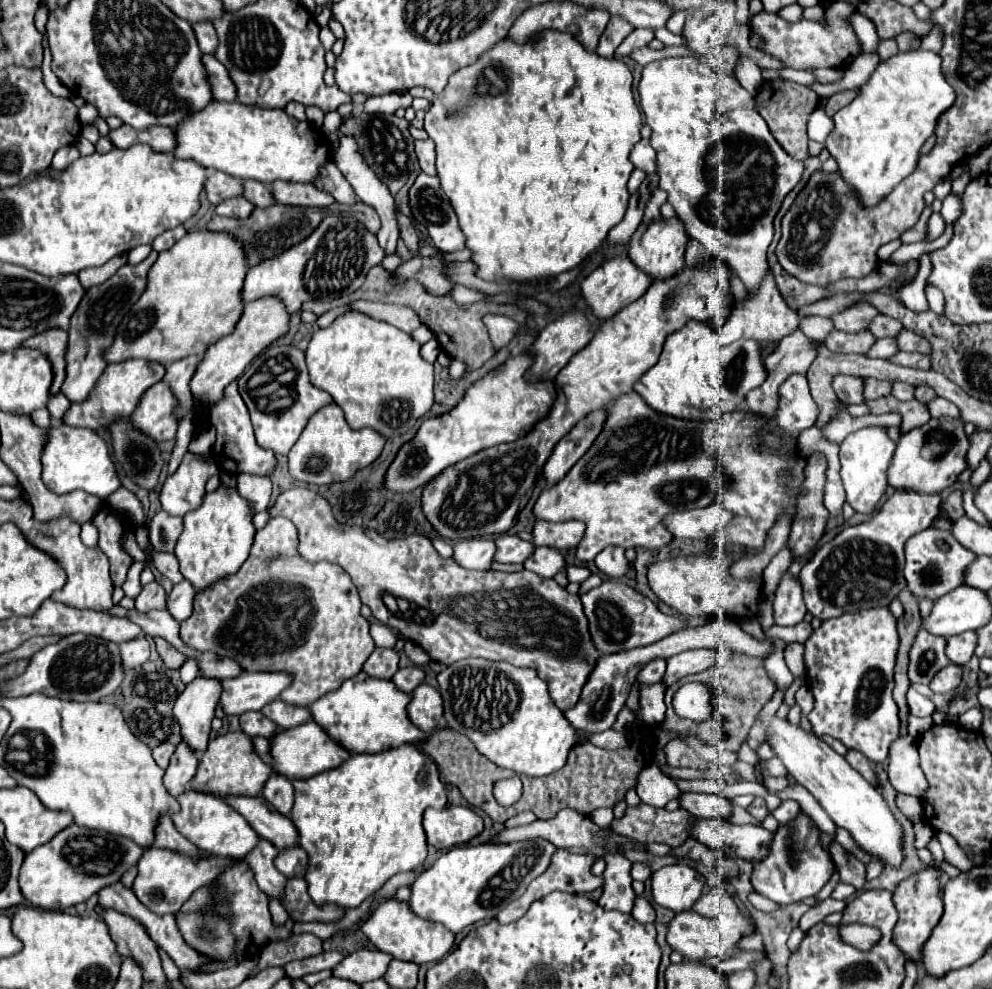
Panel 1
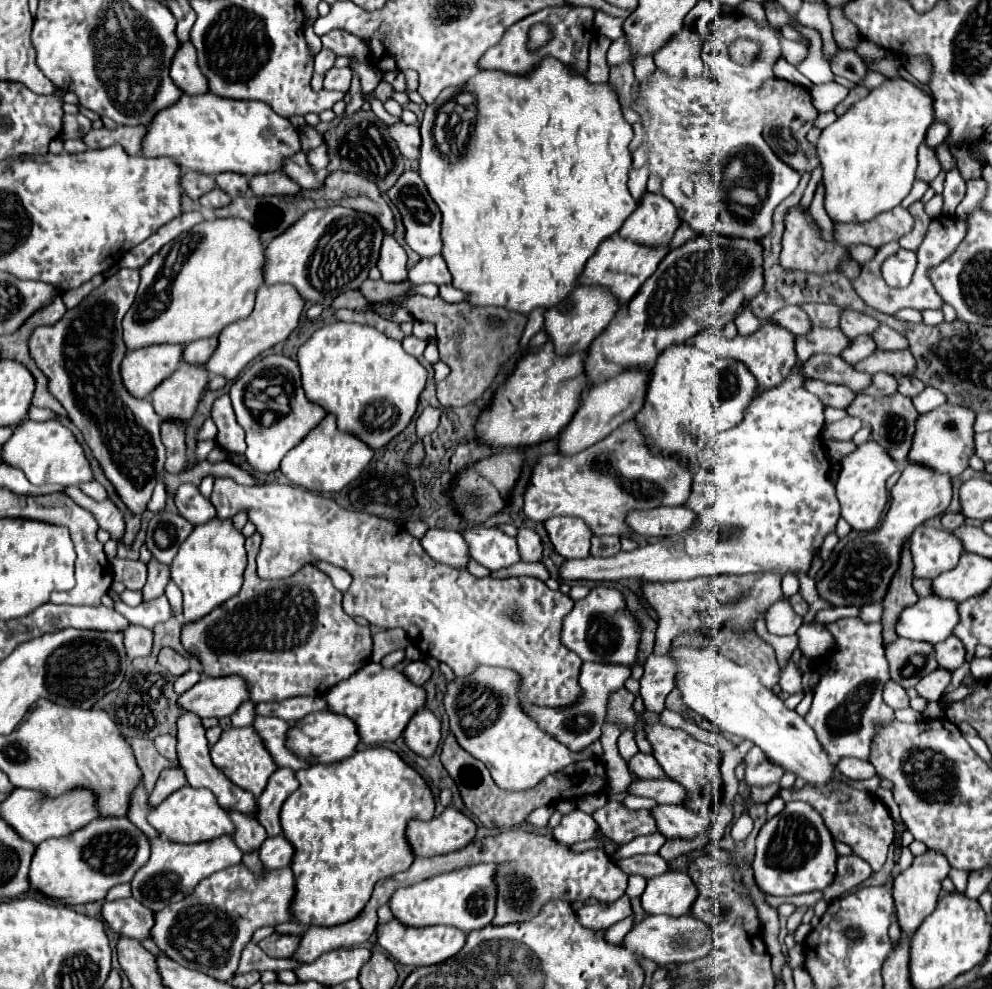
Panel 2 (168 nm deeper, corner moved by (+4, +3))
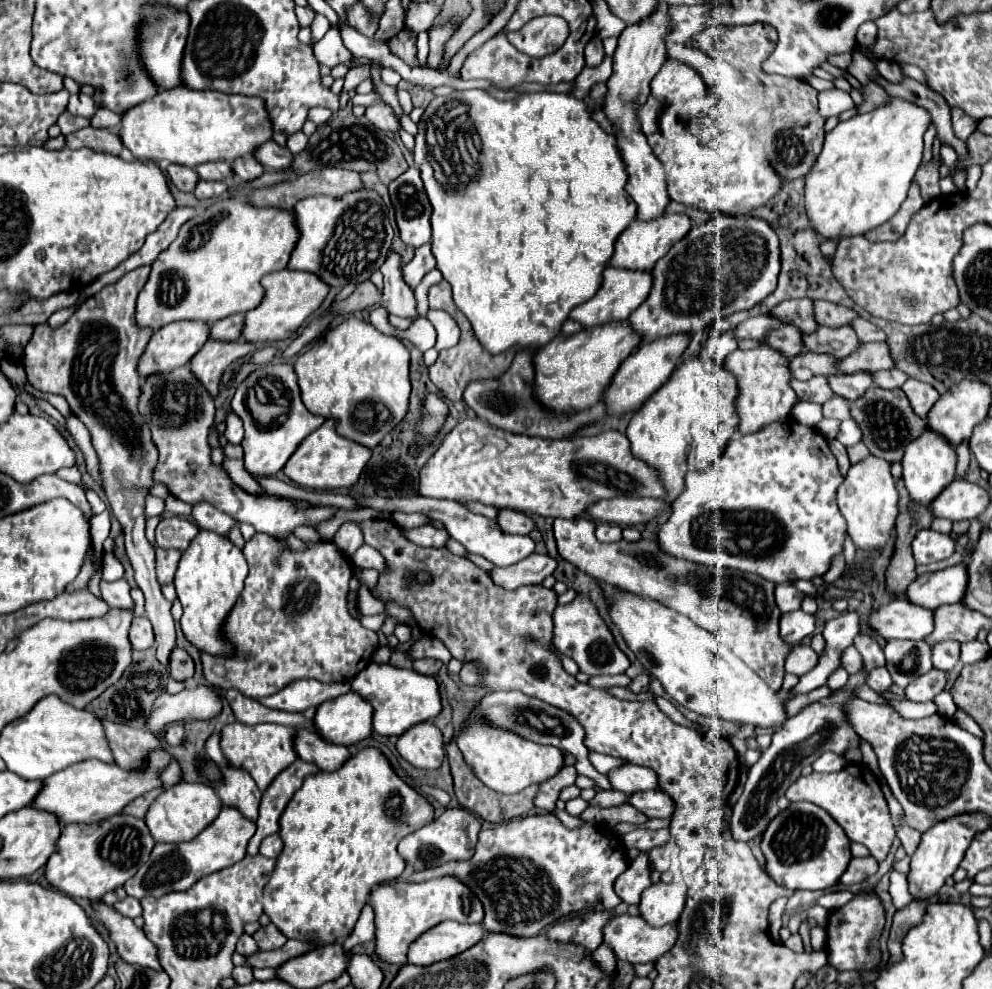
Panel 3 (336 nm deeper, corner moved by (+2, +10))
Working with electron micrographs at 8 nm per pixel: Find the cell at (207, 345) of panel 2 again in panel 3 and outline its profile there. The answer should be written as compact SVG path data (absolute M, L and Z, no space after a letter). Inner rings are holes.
M244 315L224 317L224 321L212 323L210 339L214 339L214 341L236 341L236 339L240 339L242 325L244 325Z

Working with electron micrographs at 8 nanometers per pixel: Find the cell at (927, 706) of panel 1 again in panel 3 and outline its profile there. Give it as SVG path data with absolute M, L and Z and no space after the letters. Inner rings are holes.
M884 667L872 669L870 675L868 675L868 687L872 687L872 689L878 691L878 693L890 691L890 687L892 687L892 677L890 677L890 673L888 673Z

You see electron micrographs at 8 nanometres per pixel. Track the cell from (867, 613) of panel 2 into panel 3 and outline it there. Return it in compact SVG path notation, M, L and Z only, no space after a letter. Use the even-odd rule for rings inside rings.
M844 611L836 619L830 619L824 627L824 639L826 639L826 651L820 657L818 665L800 677L798 685L792 689L792 695L808 693L820 685L826 685L828 675L840 667L840 653L852 645L852 639L858 635L862 623L862 615L856 611Z

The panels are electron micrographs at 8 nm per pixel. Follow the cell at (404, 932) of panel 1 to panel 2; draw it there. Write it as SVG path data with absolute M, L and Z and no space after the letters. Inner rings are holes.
M390 920L388 924L378 926L376 930L378 942L384 950L388 950L396 962L406 966L432 966L448 960L450 956L458 954L460 948L466 942L466 932L454 928L454 926L430 926L430 928L402 928L396 920Z

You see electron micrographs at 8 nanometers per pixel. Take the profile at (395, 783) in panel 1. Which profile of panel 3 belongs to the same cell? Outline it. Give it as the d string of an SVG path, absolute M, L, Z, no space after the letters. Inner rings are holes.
M364 747L332 773L318 771L308 775L302 789L294 793L280 817L284 849L276 861L274 875L264 889L264 911L288 939L316 939L318 945L326 945L334 943L340 935L346 937L354 929L372 887L392 881L404 871L406 861L396 851L398 841L430 821L432 805L396 775L378 747Z

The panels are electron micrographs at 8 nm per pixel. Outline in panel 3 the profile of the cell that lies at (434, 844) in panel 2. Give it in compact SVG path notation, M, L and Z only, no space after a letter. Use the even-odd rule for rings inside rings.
M462 807L446 809L440 817L436 817L422 829L406 835L398 843L398 851L412 869L428 869L428 867L448 863L448 861L466 861L468 857L474 855L478 833L480 833L480 821L470 811Z

